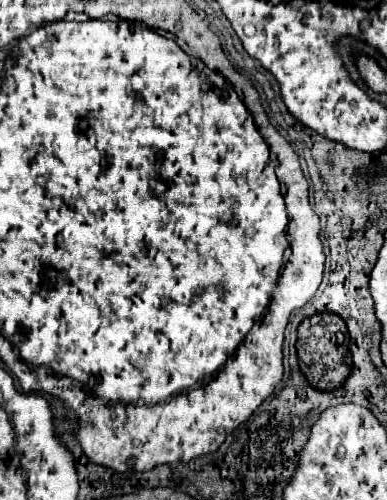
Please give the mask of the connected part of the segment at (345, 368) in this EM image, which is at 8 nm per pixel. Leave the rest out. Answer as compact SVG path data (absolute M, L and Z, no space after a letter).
M321 312L311 318L305 318L297 330L297 356L299 366L311 386L319 390L335 390L347 380L351 372L351 352L349 352L349 334L341 316L333 312Z

